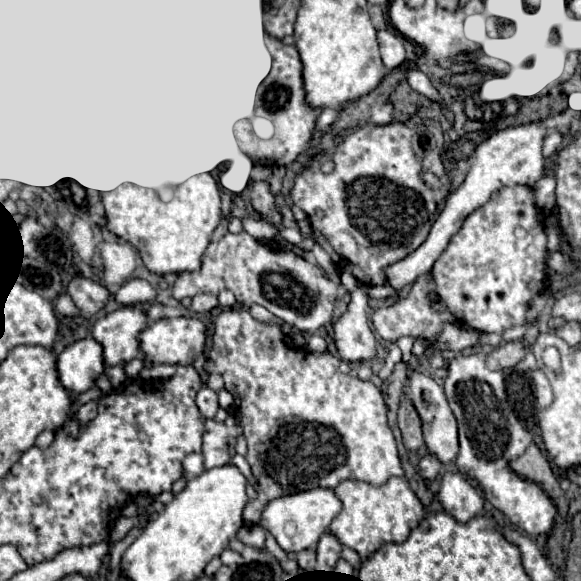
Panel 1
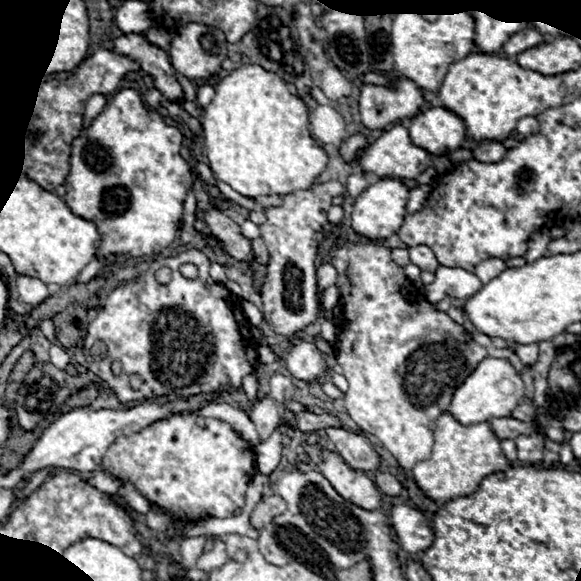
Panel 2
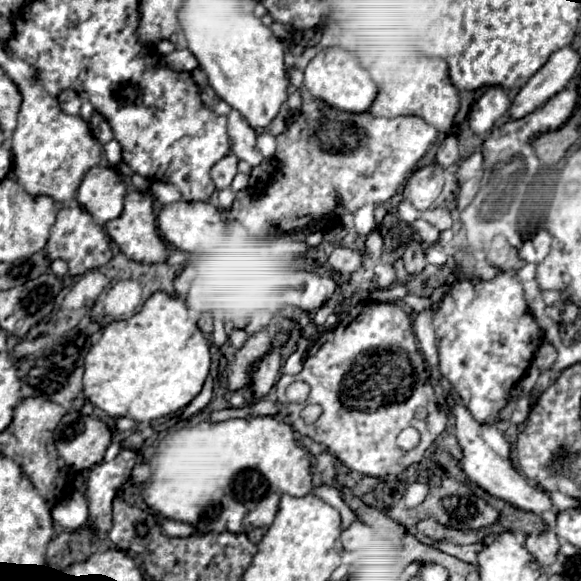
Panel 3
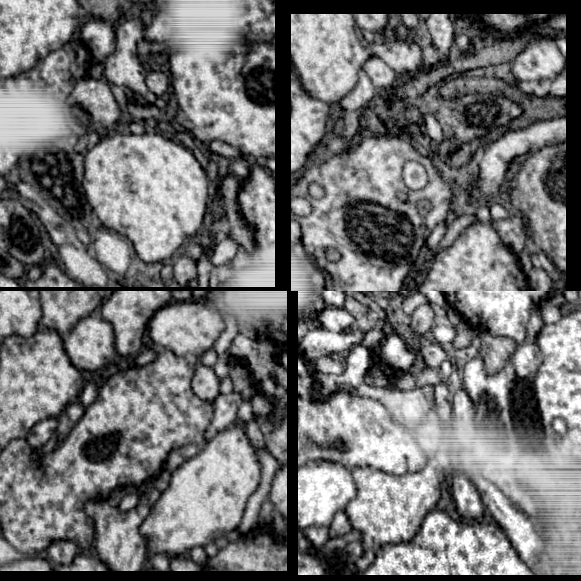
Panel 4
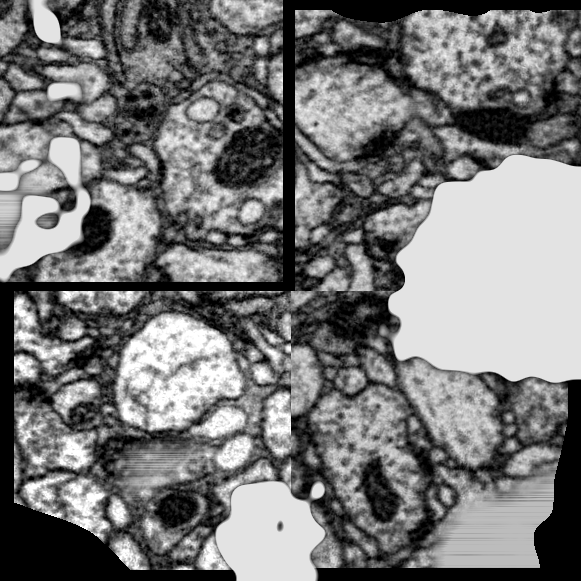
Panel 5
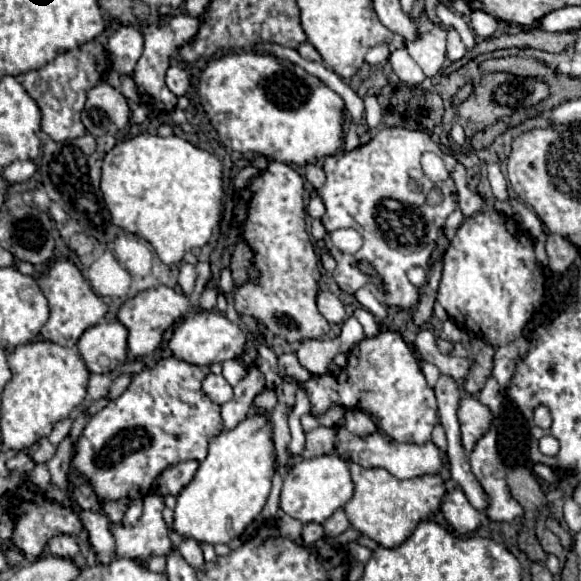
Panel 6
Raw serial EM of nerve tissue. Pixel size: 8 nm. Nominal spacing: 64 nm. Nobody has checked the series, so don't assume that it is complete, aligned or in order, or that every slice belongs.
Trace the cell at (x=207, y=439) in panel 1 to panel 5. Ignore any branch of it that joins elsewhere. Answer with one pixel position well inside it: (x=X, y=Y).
(x=380, y=369)

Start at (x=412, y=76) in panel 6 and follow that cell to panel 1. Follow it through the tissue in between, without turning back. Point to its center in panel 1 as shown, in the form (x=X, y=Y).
(x=393, y=53)

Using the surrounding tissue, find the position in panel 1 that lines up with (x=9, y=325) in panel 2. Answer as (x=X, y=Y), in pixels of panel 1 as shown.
(x=435, y=48)

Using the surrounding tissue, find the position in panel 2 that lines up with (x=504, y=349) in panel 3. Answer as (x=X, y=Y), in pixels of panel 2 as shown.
(x=177, y=482)

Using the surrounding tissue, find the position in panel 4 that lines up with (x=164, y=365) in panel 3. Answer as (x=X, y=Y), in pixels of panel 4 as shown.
(x=162, y=194)

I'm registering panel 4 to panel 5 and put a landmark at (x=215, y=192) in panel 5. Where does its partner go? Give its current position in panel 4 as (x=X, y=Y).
(x=340, y=214)

